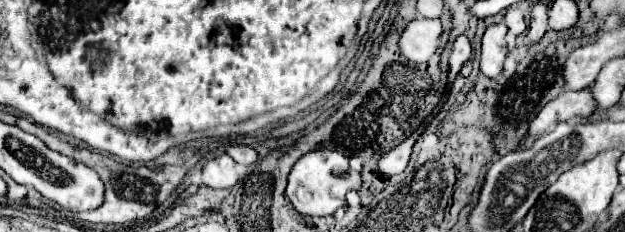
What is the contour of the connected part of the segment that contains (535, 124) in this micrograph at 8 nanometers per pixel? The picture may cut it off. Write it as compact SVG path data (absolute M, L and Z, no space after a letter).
M590 88L574 92L574 90L564 90L562 94L558 94L556 100L548 102L540 114L532 120L528 134L538 136L546 130L552 128L552 124L556 122L564 122L570 120L574 116L590 116L594 112L594 98L590 94Z

